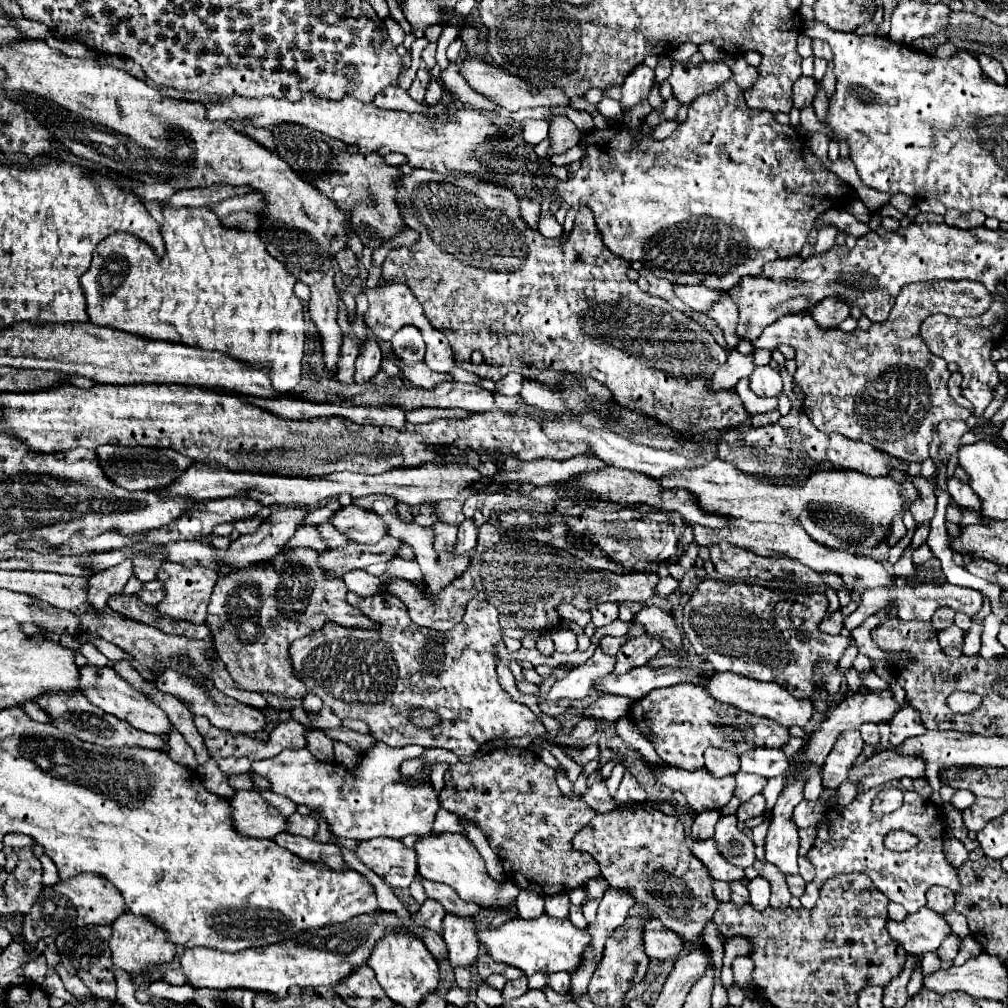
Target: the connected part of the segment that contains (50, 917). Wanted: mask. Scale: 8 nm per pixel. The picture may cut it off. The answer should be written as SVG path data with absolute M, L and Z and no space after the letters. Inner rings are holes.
M81 873L69 881L59 881L51 887L43 887L41 897L33 903L33 909L23 917L21 933L29 945L35 945L43 937L57 937L65 929L81 925L111 925L125 911L121 893L95 873Z

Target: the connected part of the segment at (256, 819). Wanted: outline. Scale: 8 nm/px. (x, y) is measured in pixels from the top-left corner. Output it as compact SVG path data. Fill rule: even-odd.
M235 791L229 799L233 827L247 837L275 837L285 831L285 817L279 815L257 791Z

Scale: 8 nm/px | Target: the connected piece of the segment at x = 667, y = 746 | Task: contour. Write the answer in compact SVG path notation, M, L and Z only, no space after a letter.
M671 685L665 689L653 689L641 701L631 705L629 717L637 723L665 763L675 767L697 771L703 765L703 751L709 745L743 755L753 747L783 747L789 739L789 729L769 721L769 717L753 717L739 709L727 709L727 705L713 703L713 699L699 685Z

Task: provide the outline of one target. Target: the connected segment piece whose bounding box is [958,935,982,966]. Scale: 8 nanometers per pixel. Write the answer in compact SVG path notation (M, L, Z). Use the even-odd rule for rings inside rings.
M966 936L966 938L962 939L963 947L960 948L960 963L959 965L963 965L970 957L975 957L982 952L982 947L975 941L975 939L971 938L972 936ZM979 946L979 950L978 950Z

